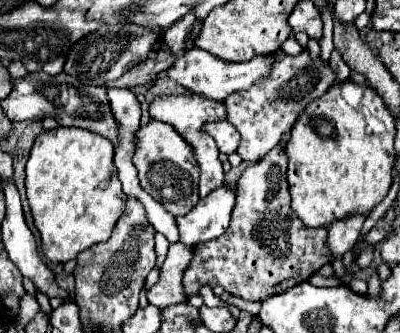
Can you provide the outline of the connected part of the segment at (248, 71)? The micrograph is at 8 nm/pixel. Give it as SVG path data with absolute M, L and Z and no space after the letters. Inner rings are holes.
M191 48L191 52L187 52L187 56L183 56L183 60L179 60L179 64L173 64L167 70L167 74L169 74L169 78L173 78L175 82L179 82L181 86L185 86L191 92L203 94L211 100L225 100L231 92L247 90L251 84L265 78L267 72L271 72L273 64L275 64L275 54L261 54L247 62L227 62L227 60L219 60L217 56L213 56L205 50Z

